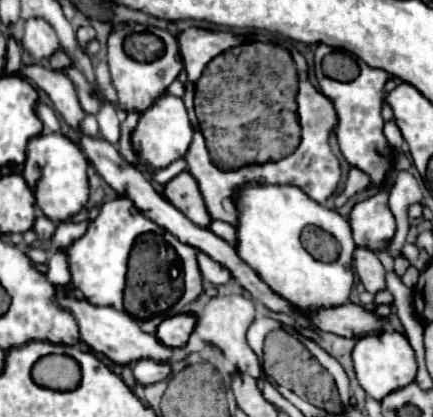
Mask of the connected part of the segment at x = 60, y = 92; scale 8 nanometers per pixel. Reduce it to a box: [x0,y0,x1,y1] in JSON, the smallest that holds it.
[21,65,85,129]

